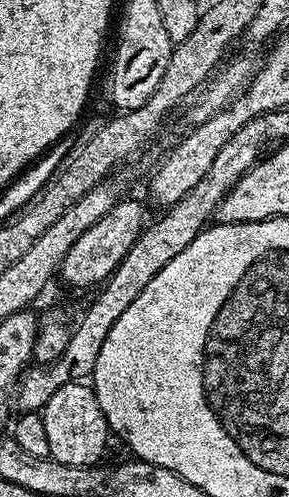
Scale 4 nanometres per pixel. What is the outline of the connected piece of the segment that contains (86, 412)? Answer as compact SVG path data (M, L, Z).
M88 383L61 386L51 395L50 400L40 410L40 414L43 418L43 427L47 430L49 455L54 460L63 462L67 466L84 468L96 465L100 461L97 459L104 454L105 443L111 440L111 433L97 396Z

